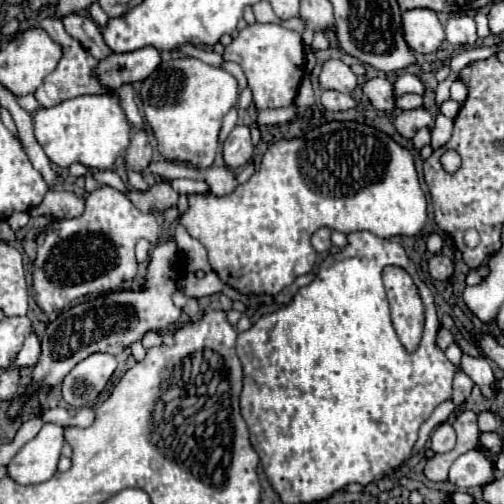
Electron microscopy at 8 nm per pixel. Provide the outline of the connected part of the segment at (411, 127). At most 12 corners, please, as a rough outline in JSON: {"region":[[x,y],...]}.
{"region":[[426,108],[400,112],[396,132],[412,138],[420,128],[434,124]]}

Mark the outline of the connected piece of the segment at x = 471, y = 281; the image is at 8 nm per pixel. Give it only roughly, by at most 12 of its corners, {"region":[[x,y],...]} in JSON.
{"region":[[488,264],[470,270],[468,286],[480,284],[490,272]]}

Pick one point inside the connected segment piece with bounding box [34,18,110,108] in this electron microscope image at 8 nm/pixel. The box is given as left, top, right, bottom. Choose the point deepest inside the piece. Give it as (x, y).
(73, 77)

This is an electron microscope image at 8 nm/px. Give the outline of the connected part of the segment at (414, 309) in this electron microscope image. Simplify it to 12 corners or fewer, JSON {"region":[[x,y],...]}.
{"region":[[396,266],[384,270],[394,330],[414,352],[424,310],[412,278]]}

